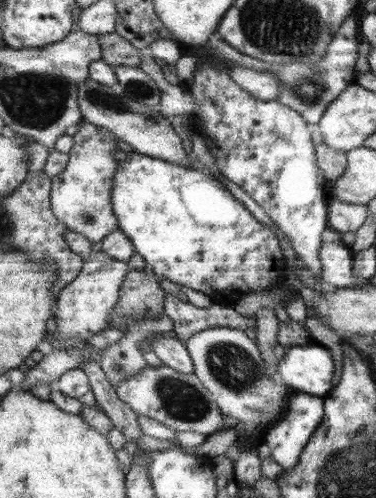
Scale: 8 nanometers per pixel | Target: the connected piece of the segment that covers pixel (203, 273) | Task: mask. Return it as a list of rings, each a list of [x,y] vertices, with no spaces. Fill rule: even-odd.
[[[135,151],[117,169],[112,186],[112,209],[119,219],[119,229],[129,237],[135,252],[141,254],[151,272],[179,286],[198,290],[216,303],[233,303],[254,290],[271,288],[271,284],[275,285],[285,272],[286,260],[275,233],[235,200],[221,181],[209,172]]]

